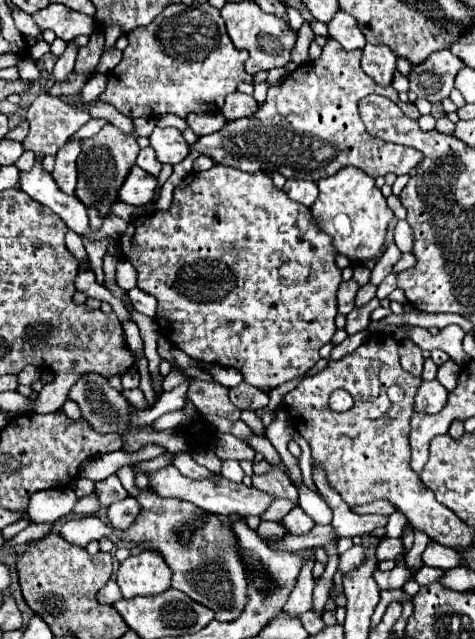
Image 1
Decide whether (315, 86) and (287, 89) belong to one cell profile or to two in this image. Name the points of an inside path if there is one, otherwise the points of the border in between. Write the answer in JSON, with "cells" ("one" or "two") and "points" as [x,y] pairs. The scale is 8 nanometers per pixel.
{"cells":"one","points":[[315,87]]}

